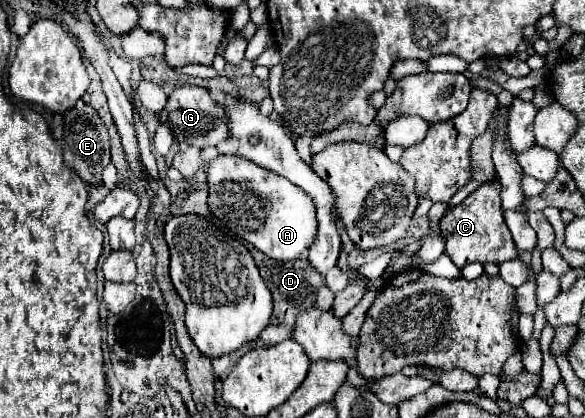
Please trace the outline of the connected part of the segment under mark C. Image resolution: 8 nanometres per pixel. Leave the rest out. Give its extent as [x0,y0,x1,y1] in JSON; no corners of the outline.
[440,179,518,265]

